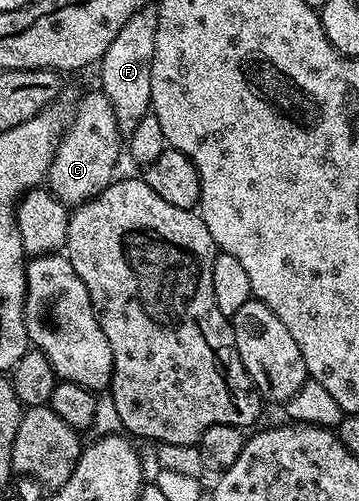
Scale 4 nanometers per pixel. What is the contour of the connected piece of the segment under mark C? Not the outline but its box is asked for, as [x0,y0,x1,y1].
[47,91,123,207]

